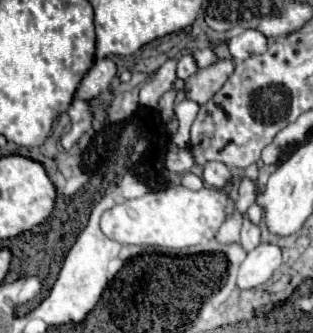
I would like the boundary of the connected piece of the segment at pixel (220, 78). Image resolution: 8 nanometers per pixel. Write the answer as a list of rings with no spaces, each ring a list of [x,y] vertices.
[[[219,60],[207,68],[201,68],[187,78],[185,96],[197,104],[205,104],[225,84],[225,80],[231,74],[233,74],[231,60]]]

